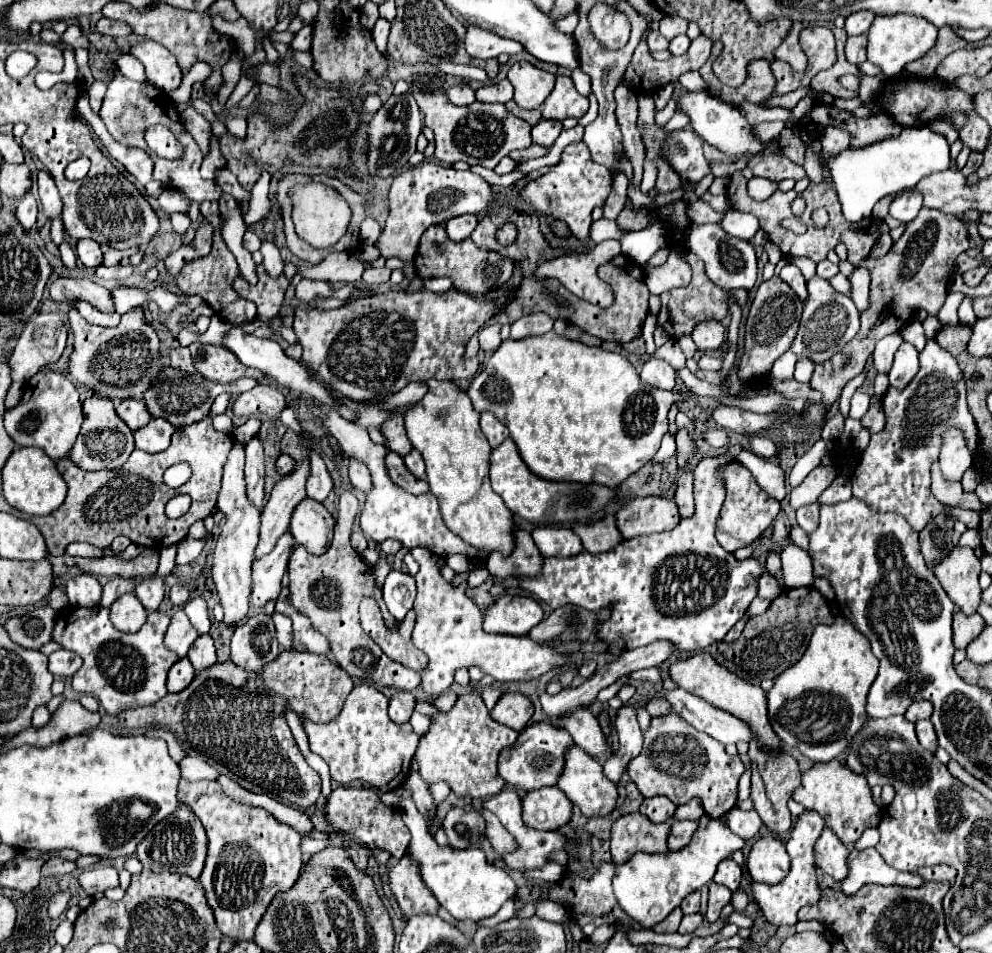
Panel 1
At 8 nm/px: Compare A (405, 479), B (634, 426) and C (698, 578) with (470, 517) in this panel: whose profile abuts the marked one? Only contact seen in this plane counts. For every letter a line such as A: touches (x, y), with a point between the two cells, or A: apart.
A: touches (428, 485)
B: touches (471, 402)
C: touches (539, 572)

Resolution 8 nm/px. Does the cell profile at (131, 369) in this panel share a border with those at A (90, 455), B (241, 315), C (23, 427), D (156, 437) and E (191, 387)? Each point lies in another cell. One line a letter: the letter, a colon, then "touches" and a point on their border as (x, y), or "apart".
A: touches (102, 397)
B: apart
C: touches (71, 379)
D: apart
E: touches (155, 377)

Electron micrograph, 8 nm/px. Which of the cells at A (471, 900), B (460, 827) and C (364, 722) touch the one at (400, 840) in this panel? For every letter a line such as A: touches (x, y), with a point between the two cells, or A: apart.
A: touches (407, 828)
B: apart
C: touches (375, 788)

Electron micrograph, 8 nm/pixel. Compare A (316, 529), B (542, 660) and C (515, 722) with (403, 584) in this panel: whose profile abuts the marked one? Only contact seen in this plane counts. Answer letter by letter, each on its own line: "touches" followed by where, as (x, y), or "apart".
A: apart
B: touches (416, 592)
C: apart

